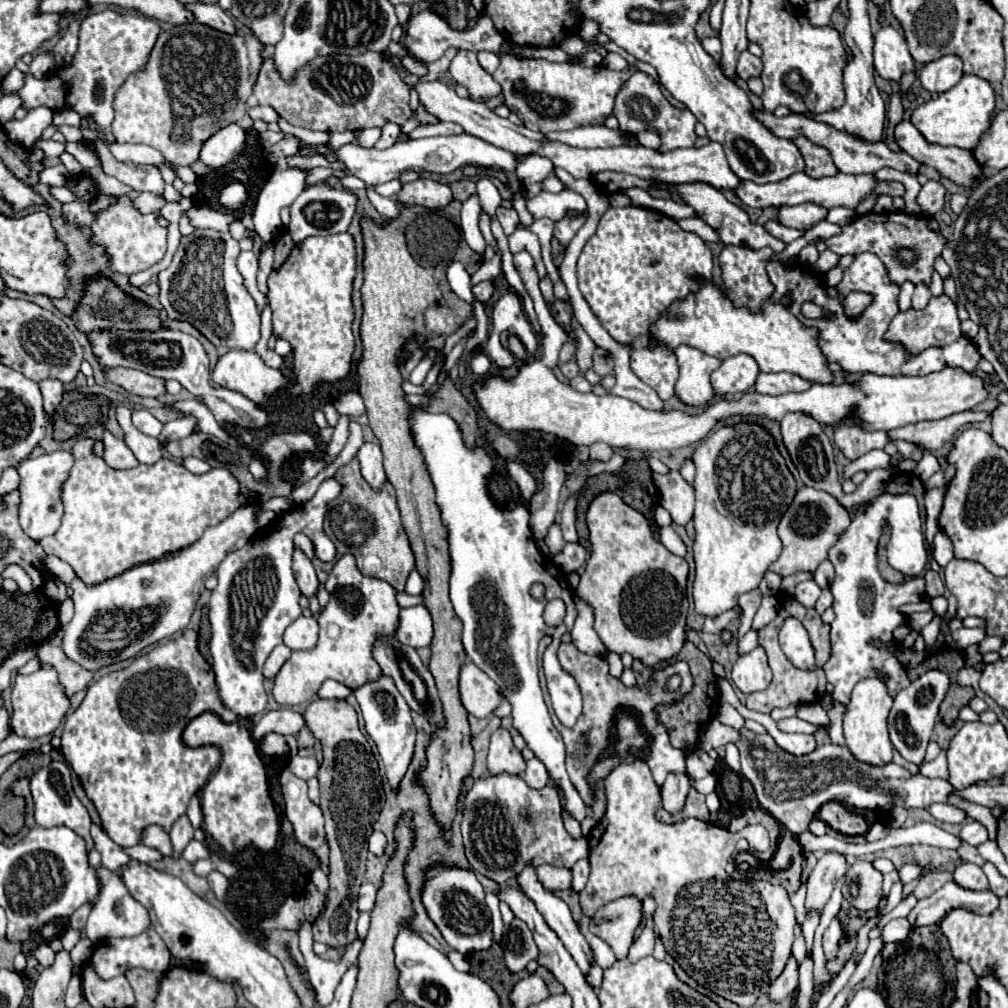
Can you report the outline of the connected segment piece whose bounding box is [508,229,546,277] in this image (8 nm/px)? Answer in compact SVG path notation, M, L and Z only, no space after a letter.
M516 229L510 237L508 237L508 243L510 243L510 249L512 247L524 247L536 261L536 271L540 277L546 275L546 267L542 263L542 255L540 255L540 241L538 237L530 231L530 229Z

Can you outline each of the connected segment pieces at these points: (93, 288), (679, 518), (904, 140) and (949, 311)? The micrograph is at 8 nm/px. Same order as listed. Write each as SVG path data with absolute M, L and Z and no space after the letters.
M92 279L88 283L88 291L86 291L82 303L78 305L74 317L76 317L76 325L82 333L90 333L94 329L140 329L140 331L160 329L160 319L154 309L150 309L144 303L132 301L108 279Z
M674 469L668 473L652 473L652 479L660 493L660 505L670 511L676 525L684 527L694 513L694 487Z
M900 121L894 127L894 139L904 153L928 167L934 167L942 173L942 177L962 187L972 189L976 175L982 173L980 163L976 163L970 151L964 151L960 147L932 145L920 135L920 131L910 121Z
M942 293L938 297L932 297L928 301L926 309L920 309L920 311L908 309L908 311L898 313L890 323L890 329L886 331L888 341L904 343L910 353L920 353L930 345L948 345L948 343L952 343L960 337L962 337L962 333L960 333L958 307L956 307L956 301L952 297L948 297L946 293Z

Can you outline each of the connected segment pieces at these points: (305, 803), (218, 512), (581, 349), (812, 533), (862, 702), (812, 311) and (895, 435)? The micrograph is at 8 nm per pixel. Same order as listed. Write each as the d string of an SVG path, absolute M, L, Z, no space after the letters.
M288 771L280 773L280 789L286 801L286 817L294 825L296 841L308 849L316 849L324 841L324 819L320 807L308 799L306 781Z
M78 437L72 455L74 455L74 467L70 469L70 477L62 487L62 501L64 501L64 517L60 529L52 537L44 537L40 541L42 549L50 555L60 557L66 561L76 575L86 585L96 585L106 579L112 579L140 563L162 559L168 553L176 553L192 543L196 543L204 529L210 525L218 525L222 519L226 519L232 511L236 511L244 497L240 495L240 483L220 469L210 469L208 473L194 475L184 465L162 457L154 465L140 463L134 469L112 469L106 465L102 457L94 453L94 439L92 437Z
M572 321L572 327L576 331L576 339L578 339L578 347L576 347L576 363L582 371L582 375L592 369L592 355L594 355L594 349L596 345L592 343L592 339L588 337L588 333L576 325L576 321Z
M812 487L798 489L792 505L784 513L778 525L778 537L784 545L782 555L768 567L768 571L778 573L780 577L798 573L798 571L814 571L828 555L828 549L836 543L840 531L850 525L850 513L826 491L816 491Z
M868 677L856 683L850 703L844 713L844 737L848 749L856 755L856 759L872 763L872 765L882 765L892 761L892 743L888 739L888 729L886 729L886 717L892 707L892 697L888 695L888 689L884 687L884 681L878 677Z
M802 303L802 315L806 319L824 319L824 309L816 307L814 303Z
M962 411L954 413L950 417L938 419L938 421L920 421L920 423L914 423L914 425L892 429L890 437L892 439L904 439L908 443L920 443L928 451L936 451L936 449L942 449L948 441L952 441L954 433L960 427L984 421L990 415L992 415L992 411Z

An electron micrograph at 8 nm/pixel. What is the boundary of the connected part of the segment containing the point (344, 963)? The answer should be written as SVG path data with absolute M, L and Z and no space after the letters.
M304 923L302 929L298 931L300 937L300 951L304 955L304 963L306 963L306 971L308 971L308 979L316 991L316 1005L326 1007L332 997L334 991L340 983L340 977L346 973L346 969L350 965L354 965L358 961L360 949L364 945L364 939L356 937L344 951L344 955L338 961L324 961L320 959L314 951L312 951L312 937L308 937L308 925Z

